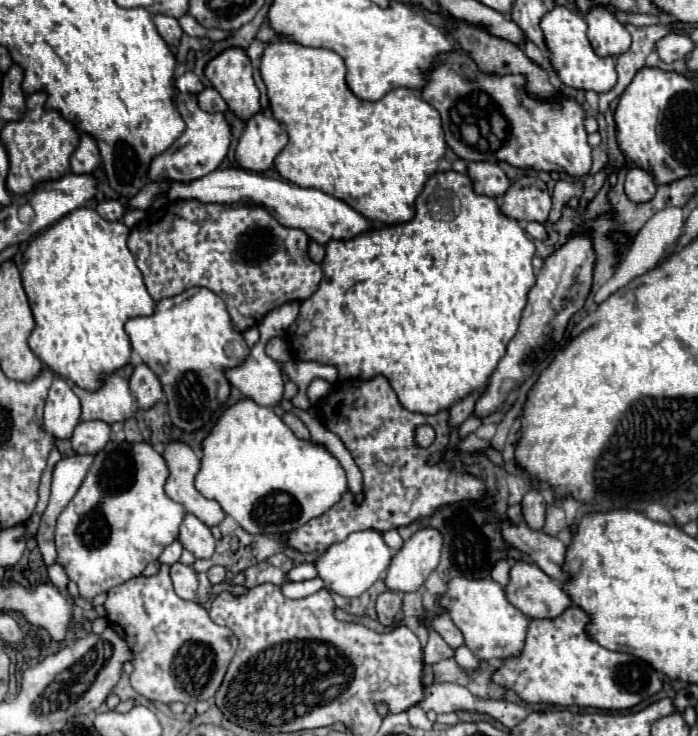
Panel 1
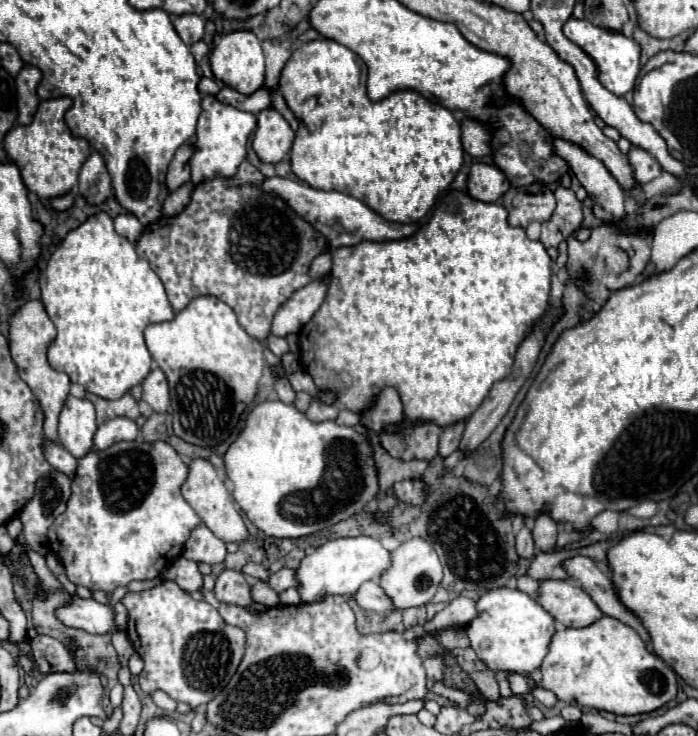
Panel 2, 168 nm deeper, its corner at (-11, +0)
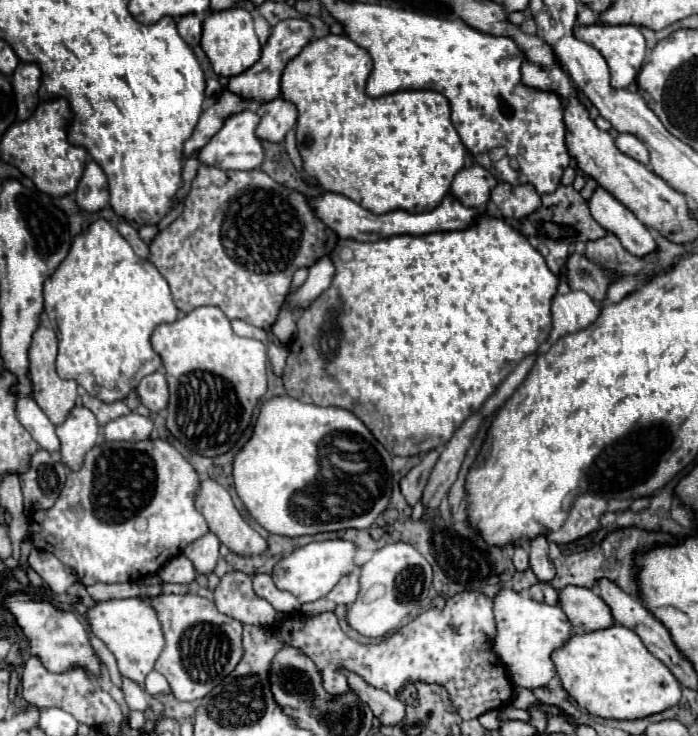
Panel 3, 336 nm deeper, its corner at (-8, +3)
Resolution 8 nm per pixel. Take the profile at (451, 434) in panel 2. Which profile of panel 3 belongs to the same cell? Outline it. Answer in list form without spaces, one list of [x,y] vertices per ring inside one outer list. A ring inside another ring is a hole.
[[[429,450],[423,456],[423,460],[413,470],[409,470],[407,476],[401,480],[401,488],[403,488],[401,492],[403,492],[403,496],[407,498],[407,502],[411,506],[415,506],[415,502],[421,498],[423,488],[425,488],[425,484],[429,480],[429,474],[431,474],[433,466],[437,464],[437,460],[439,460],[439,452],[437,450]]]

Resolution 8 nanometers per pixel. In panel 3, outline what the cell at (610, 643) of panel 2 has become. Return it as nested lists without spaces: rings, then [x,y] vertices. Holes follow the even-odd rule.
[[[619,624],[573,634],[551,654],[551,660],[565,692],[595,716],[635,720],[663,712],[681,700],[681,688],[671,670],[645,648],[633,630]]]

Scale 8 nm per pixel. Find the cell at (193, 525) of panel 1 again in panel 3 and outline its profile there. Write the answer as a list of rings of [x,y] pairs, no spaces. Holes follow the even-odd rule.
[[[213,532],[203,534],[201,538],[197,538],[197,542],[191,542],[185,548],[185,556],[193,562],[197,572],[211,572],[219,560],[219,538]]]

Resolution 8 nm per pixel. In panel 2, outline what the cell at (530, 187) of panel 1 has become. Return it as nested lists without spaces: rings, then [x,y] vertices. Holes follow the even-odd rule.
[[[530,185],[530,187],[510,187],[504,193],[502,203],[508,211],[508,223],[526,227],[530,221],[548,221],[548,217],[556,209],[556,199],[550,187],[546,185]]]

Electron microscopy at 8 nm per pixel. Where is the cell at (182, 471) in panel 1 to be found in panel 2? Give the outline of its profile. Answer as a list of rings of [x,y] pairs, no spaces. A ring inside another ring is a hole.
[[[194,459],[190,463],[190,473],[186,483],[182,485],[182,495],[188,501],[188,505],[202,517],[202,523],[216,535],[220,537],[224,543],[242,543],[248,539],[248,529],[232,501],[232,497],[228,495],[224,481],[218,477],[218,471],[204,459]]]

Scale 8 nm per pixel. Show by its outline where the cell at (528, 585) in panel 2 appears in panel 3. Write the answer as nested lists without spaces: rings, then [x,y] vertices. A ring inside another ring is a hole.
[[[537,582],[529,588],[529,594],[543,604],[557,604],[557,590],[553,590],[553,586],[549,586],[547,582]]]

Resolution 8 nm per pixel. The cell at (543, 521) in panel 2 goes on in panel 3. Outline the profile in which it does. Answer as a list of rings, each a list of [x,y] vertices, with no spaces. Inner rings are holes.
[[[537,536],[531,540],[529,564],[541,582],[549,582],[549,578],[553,578],[555,570],[553,570],[553,562],[549,558],[549,540],[545,536]]]

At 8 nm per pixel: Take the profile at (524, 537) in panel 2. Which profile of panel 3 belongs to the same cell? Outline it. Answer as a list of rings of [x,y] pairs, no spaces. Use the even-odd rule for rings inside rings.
[[[515,548],[515,552],[513,552],[513,564],[515,564],[517,570],[529,568],[529,554],[527,554],[527,550]]]

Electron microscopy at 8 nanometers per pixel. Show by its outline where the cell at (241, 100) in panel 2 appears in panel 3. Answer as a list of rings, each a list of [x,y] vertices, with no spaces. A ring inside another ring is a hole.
[[[289,18],[289,20],[279,22],[273,28],[273,32],[271,32],[271,36],[267,40],[267,46],[261,52],[259,62],[255,66],[251,66],[249,70],[245,70],[245,74],[229,78],[227,90],[233,92],[233,94],[237,94],[243,100],[253,100],[253,102],[261,102],[261,104],[275,100],[281,94],[279,92],[279,82],[281,82],[281,72],[283,72],[285,64],[301,52],[301,48],[309,42],[311,34],[313,34],[311,24],[305,22],[305,20],[301,20],[301,18]]]

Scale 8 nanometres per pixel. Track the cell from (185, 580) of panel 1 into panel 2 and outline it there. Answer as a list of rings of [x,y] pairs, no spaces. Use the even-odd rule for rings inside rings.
[[[180,557],[172,565],[168,565],[162,573],[162,579],[174,581],[184,591],[196,591],[202,587],[202,573],[198,571],[198,565],[184,557]]]

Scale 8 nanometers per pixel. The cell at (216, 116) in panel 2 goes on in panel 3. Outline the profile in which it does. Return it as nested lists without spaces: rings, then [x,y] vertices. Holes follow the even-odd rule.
[[[249,108],[237,114],[231,114],[223,128],[199,150],[197,160],[205,166],[215,166],[219,170],[255,170],[263,162],[263,148],[259,138],[255,136],[255,128],[259,124],[259,118]]]

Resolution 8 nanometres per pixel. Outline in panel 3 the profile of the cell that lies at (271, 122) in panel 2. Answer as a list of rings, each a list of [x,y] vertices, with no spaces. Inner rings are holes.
[[[283,98],[261,104],[257,108],[257,114],[261,118],[261,122],[257,126],[257,136],[261,140],[273,142],[273,144],[283,142],[285,134],[293,128],[293,124],[297,120],[295,106]]]

